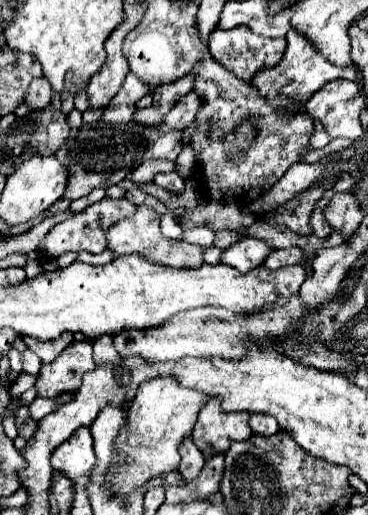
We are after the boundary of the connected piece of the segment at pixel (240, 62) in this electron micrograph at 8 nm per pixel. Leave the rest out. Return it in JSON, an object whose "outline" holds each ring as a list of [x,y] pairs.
{"outline":[[[234,27],[228,31],[216,29],[212,33],[212,39],[208,39],[208,49],[212,53],[212,57],[222,63],[224,67],[228,67],[238,79],[250,83],[250,79],[268,67],[274,67],[276,63],[280,63],[284,49],[286,49],[286,39],[270,39],[270,37],[262,37],[262,35],[254,35],[248,27]]]}

